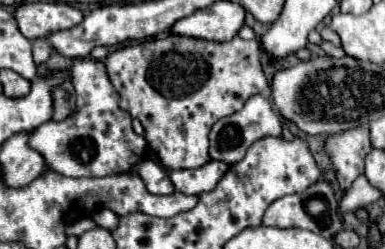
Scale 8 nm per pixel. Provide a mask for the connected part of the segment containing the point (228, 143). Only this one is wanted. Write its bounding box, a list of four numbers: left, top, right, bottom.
[209,94,281,166]

